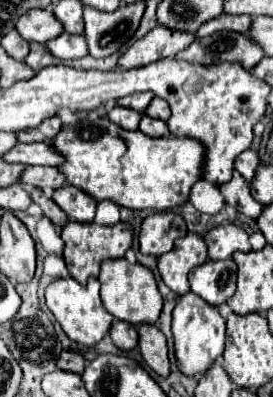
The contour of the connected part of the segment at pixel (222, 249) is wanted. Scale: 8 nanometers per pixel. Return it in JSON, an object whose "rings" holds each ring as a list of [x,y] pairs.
{"rings":[[[230,223],[218,225],[212,231],[208,231],[204,235],[204,241],[208,247],[208,257],[212,261],[228,259],[228,257],[232,257],[234,251],[242,251],[242,253],[250,251],[246,231],[236,225],[230,225]]]}

